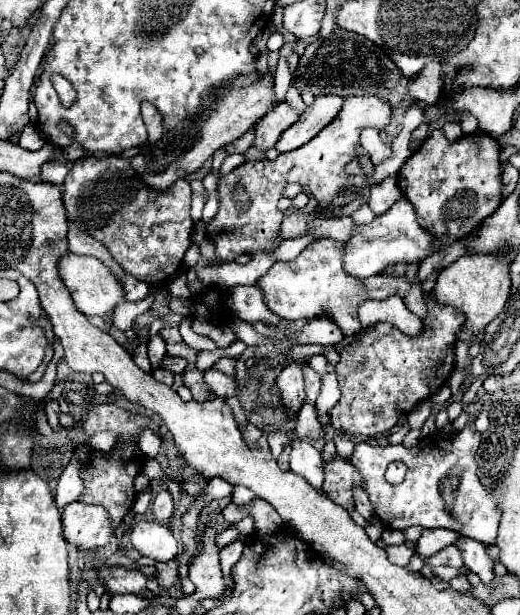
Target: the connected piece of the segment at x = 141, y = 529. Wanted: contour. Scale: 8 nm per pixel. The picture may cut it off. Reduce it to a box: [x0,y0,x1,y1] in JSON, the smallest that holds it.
[131,522,179,562]

